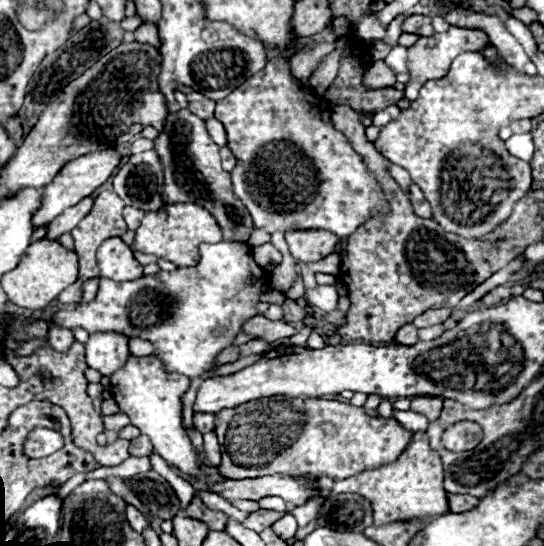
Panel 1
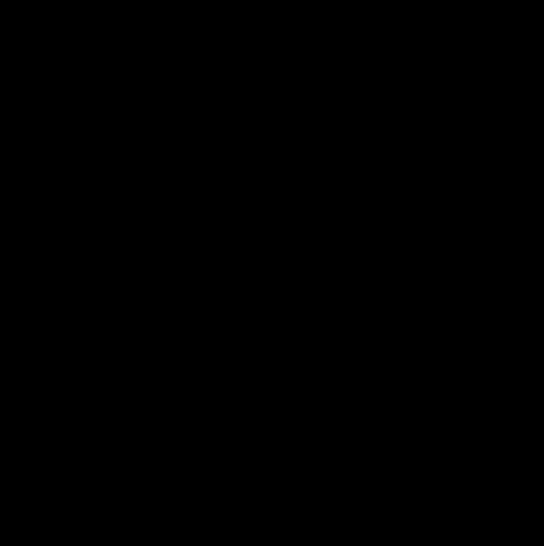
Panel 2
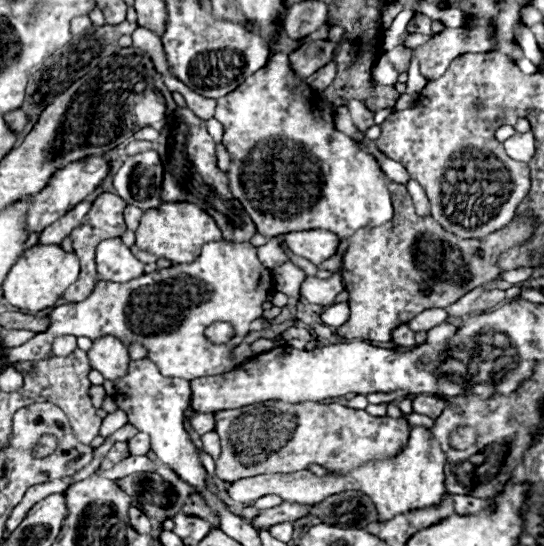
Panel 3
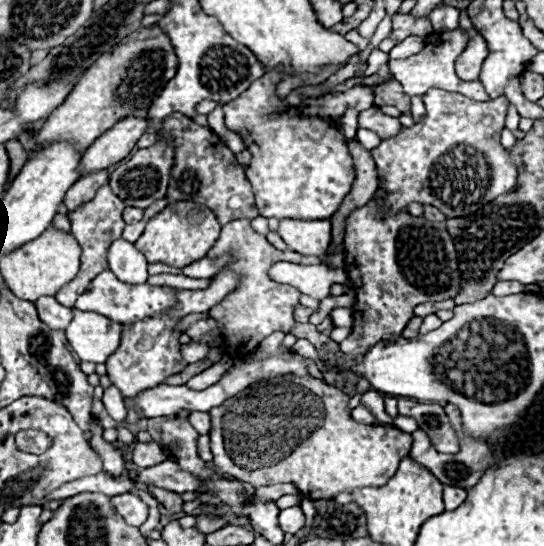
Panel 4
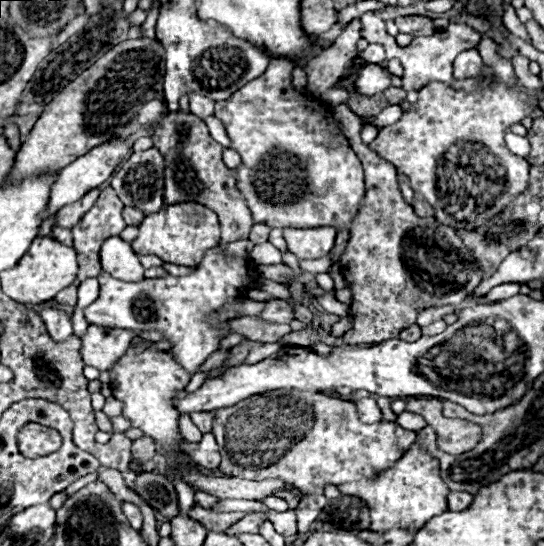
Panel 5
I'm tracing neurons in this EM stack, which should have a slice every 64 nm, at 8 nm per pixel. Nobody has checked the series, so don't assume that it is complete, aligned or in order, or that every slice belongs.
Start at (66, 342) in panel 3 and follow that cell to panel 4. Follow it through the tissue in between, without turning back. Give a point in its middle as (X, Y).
(50, 312)

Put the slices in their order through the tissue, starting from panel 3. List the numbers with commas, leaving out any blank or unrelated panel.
3, 1, 5, 4

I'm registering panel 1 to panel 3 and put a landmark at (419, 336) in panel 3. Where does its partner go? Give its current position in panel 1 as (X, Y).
(419, 336)

